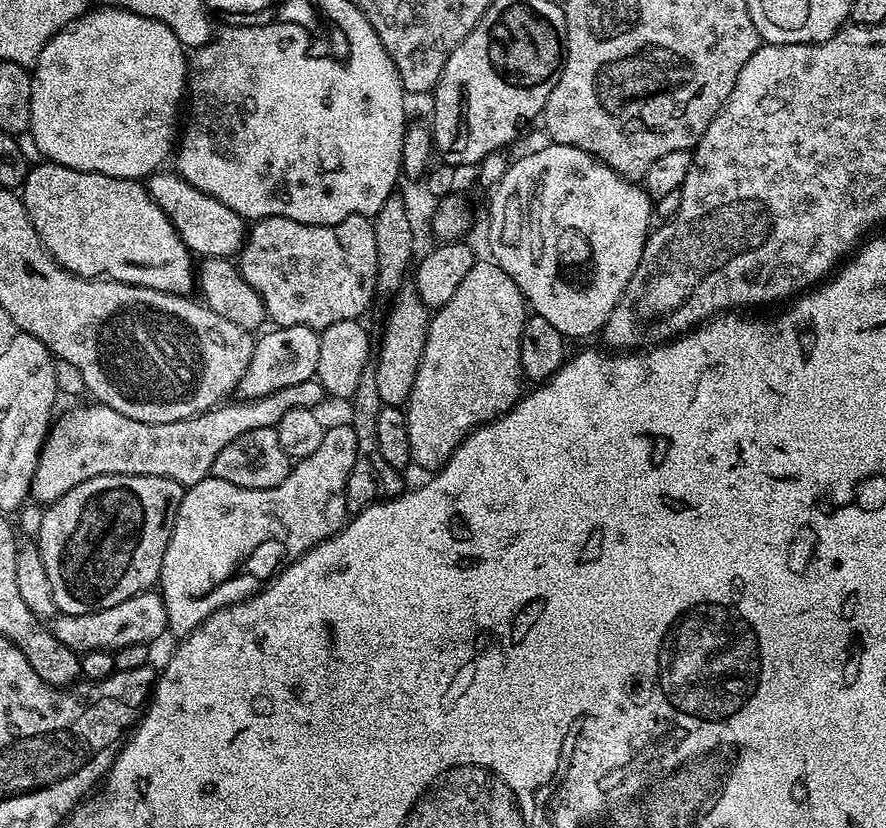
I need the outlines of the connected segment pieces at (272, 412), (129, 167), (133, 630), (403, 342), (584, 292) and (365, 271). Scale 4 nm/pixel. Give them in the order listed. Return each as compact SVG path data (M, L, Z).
M313 378L306 382L298 382L298 386L286 386L286 390L276 390L274 394L266 394L257 400L238 398L234 404L221 402L216 407L209 408L207 412L200 412L197 416L178 422L138 422L134 418L126 418L126 414L118 414L118 410L110 410L102 403L88 402L85 408L72 408L69 412L64 412L61 416L59 413L55 417L48 438L44 442L44 449L40 451L40 461L32 479L31 499L36 499L40 506L47 506L65 496L74 486L90 478L110 474L174 478L174 482L178 482L187 490L208 479L214 466L214 458L218 458L218 453L229 442L234 442L234 438L246 434L246 430L275 428L278 422L282 422L285 414L290 414L290 410L315 409L316 403L322 398L325 399L325 396L320 381Z
M101 6L100 9L89 10L80 19L75 20L55 36L46 42L42 54L36 59L32 73L32 93L30 94L30 137L36 143L36 148L41 152L45 161L61 164L70 170L79 172L97 172L106 174L110 178L122 178L123 180L143 181L161 167L164 159L171 157L174 152L174 145L178 140L178 124L176 128L176 115L180 112L180 99L183 101L188 86L188 69L190 67L189 57L183 41L179 40L162 22L154 18L139 16L133 12L127 12L121 8L110 8Z
M159 591L140 592L134 598L126 598L126 602L118 602L118 606L110 606L106 610L94 610L90 614L60 614L50 624L54 638L75 652L85 654L90 651L106 651L115 653L116 648L132 648L135 644L148 644L160 635L168 632L168 614L166 602Z
M405 286L391 297L392 309L384 324L384 333L378 340L378 351L374 356L374 371L378 382L378 398L384 406L404 406L418 374L418 362L422 362L422 350L426 346L426 333L430 310L425 307L415 287Z
M551 142L545 145L545 148L540 148L537 152L526 153L521 160L513 159L504 177L499 184L495 185L493 192L496 193L493 194L492 205L488 208L488 244L492 247L490 256L499 268L506 270L506 274L514 278L514 286L518 286L518 290L524 295L527 307L535 315L546 318L546 322L550 322L554 330L558 330L565 338L592 336L595 332L597 335L610 318L610 310L618 306L618 298L622 298L626 290L626 282L630 282L630 278L634 278L634 270L638 270L642 250L646 246L648 233L654 224L654 200L639 183L625 180L613 168L586 154L586 150Z
M271 216L257 220L247 229L244 247L238 253L242 278L258 290L275 327L310 326L323 330L334 322L360 320L377 295L378 246L374 242L374 226L367 216L351 216L337 224L318 226L294 222L290 218Z

